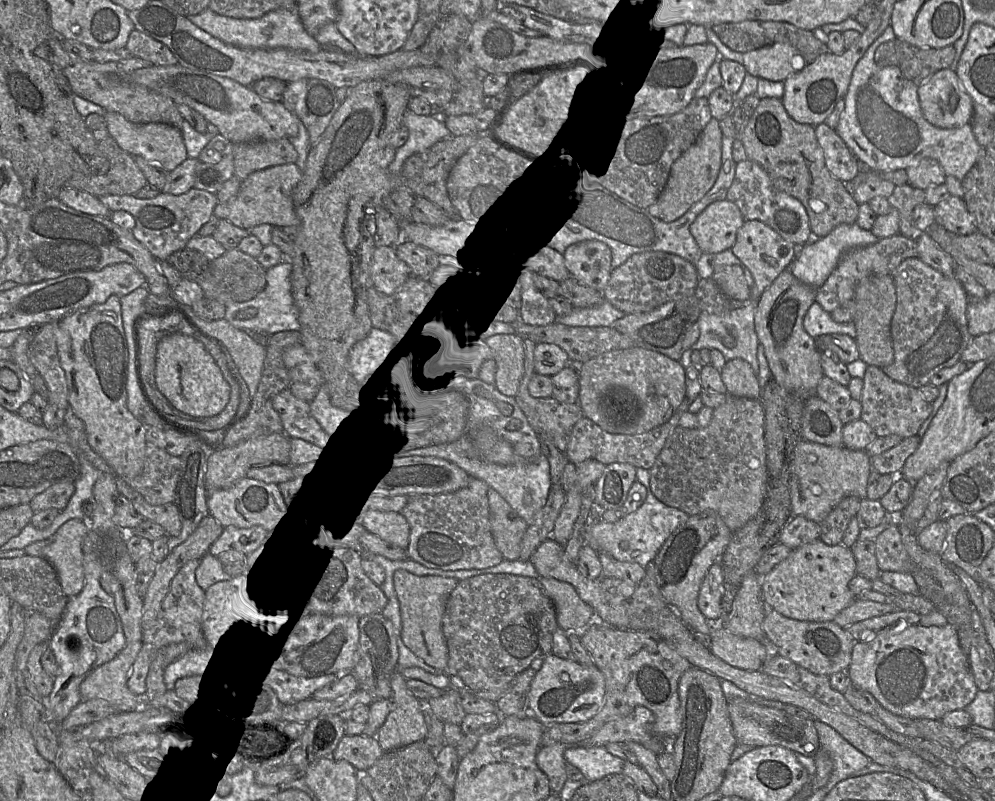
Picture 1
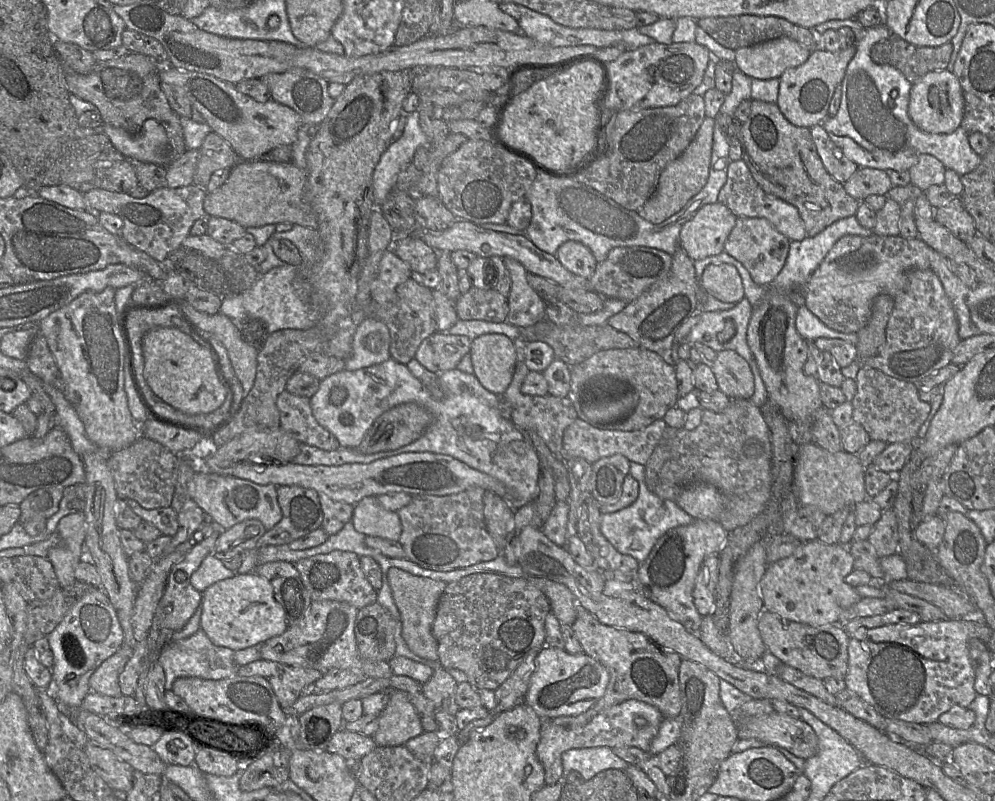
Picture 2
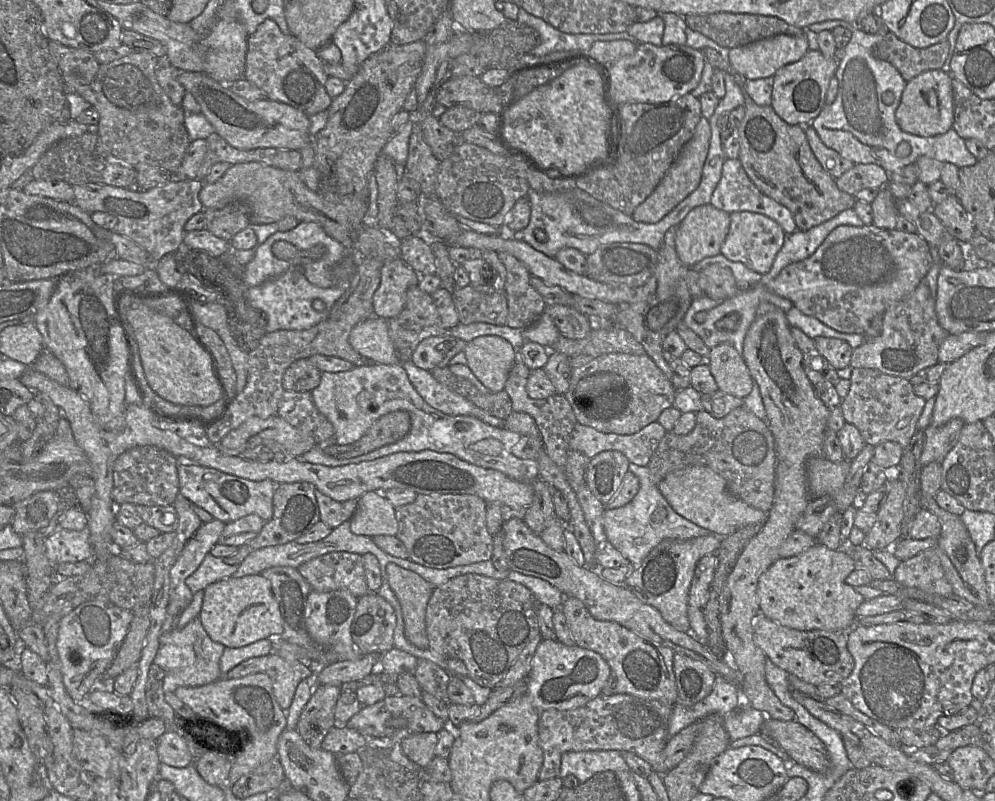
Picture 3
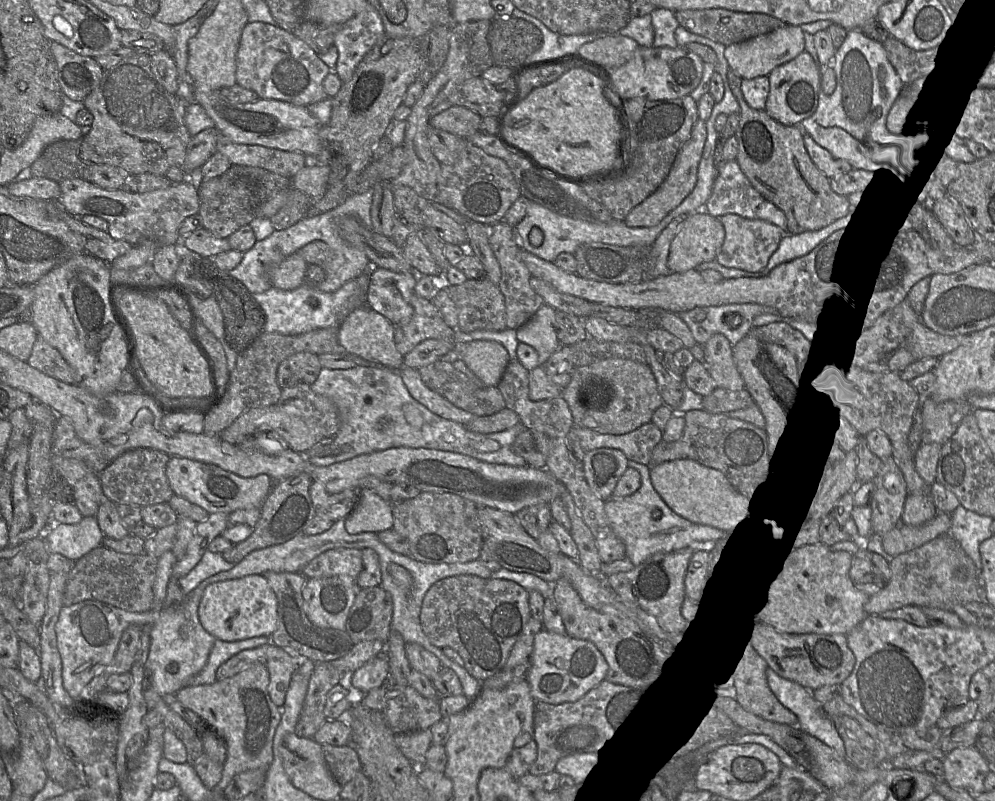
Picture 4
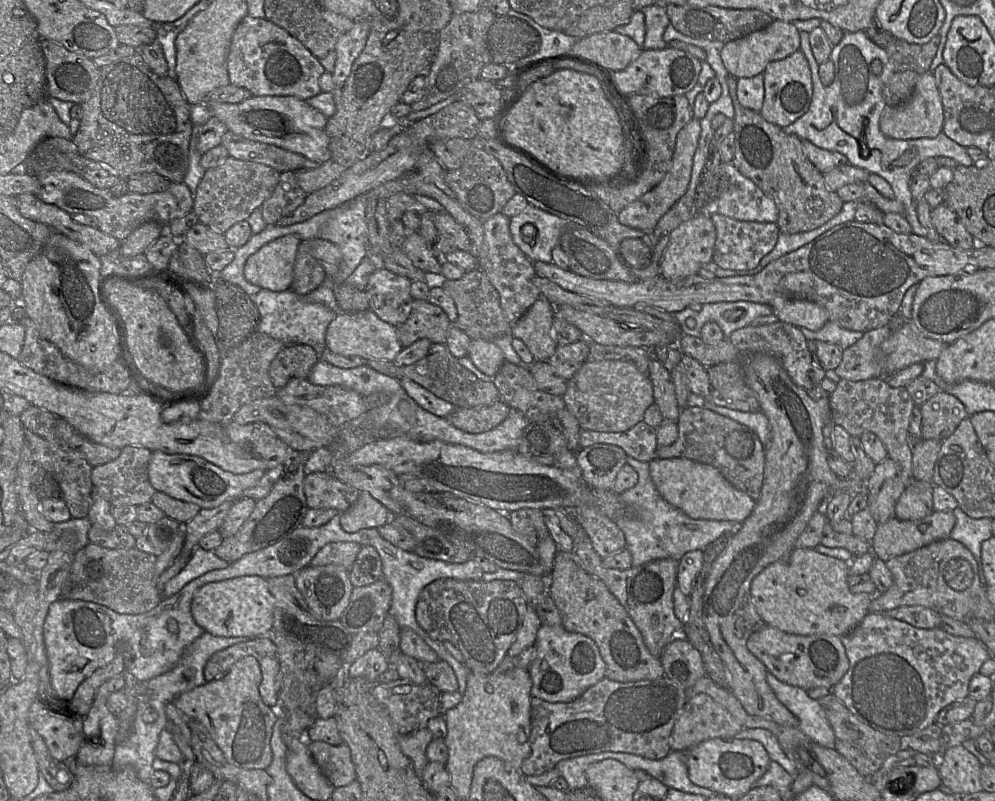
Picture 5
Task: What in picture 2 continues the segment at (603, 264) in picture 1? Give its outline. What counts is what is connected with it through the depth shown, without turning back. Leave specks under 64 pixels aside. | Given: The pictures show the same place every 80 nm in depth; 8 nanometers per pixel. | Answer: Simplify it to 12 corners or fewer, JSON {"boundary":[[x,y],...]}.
{"boundary":[[565,242],[556,257],[568,271],[587,280],[598,263],[591,250]]}

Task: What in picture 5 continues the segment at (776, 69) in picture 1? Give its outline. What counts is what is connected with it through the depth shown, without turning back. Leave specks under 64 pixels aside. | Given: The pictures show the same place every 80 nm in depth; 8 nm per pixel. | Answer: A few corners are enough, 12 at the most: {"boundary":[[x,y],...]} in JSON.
{"boundary":[[774,20],[724,44],[721,59],[735,78],[800,49],[799,30]]}

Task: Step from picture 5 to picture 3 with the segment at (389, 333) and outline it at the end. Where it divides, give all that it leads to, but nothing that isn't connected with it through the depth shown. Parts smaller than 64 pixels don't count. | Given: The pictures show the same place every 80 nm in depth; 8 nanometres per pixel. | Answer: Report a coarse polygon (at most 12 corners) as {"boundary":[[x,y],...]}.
{"boundary":[[372,316],[349,342],[375,364],[397,364],[388,320]]}

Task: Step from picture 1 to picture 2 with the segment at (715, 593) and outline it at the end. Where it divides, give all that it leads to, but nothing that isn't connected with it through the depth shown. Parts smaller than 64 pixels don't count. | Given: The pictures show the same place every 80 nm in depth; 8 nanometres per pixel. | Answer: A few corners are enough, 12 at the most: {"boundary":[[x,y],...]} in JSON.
{"boundary":[[707,557],[693,589],[702,616],[715,611],[720,558]]}

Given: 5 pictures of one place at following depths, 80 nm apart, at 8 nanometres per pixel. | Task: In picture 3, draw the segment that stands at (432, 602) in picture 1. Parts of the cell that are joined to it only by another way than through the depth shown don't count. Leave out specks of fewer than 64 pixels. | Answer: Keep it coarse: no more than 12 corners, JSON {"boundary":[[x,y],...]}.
{"boundary":[[390,563],[407,640],[429,649],[426,609],[435,587]]}

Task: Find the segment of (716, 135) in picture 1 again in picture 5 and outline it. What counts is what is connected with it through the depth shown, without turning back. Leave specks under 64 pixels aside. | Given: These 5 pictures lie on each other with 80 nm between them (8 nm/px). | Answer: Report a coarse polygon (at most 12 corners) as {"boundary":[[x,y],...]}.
{"boundary":[[693,118],[677,136],[663,180],[617,214],[651,232],[686,194],[699,145]]}

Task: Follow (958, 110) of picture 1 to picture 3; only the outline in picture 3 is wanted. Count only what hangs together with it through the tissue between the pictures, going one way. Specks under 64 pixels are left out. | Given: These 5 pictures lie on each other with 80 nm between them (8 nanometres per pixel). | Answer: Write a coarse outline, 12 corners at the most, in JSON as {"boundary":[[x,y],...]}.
{"boundary":[[950,73],[907,82],[895,111],[904,132],[941,135],[954,120]]}

